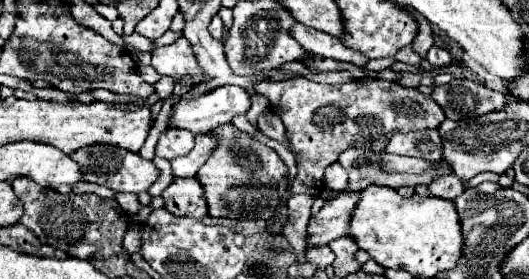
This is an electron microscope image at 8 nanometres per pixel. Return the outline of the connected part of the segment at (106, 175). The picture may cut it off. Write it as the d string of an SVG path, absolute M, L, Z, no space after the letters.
M92 144L92 146L80 148L80 152L72 152L68 156L76 164L80 164L80 172L86 182L106 186L114 192L134 192L134 194L146 192L158 178L158 168L154 166L154 162L142 160L138 154L112 146L112 144Z

